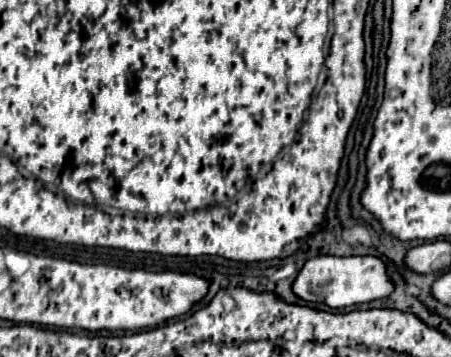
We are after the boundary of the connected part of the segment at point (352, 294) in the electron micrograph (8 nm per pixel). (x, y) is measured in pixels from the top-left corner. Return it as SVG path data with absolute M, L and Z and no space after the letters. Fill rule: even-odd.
M317 256L301 268L293 292L307 302L325 302L331 308L347 308L353 304L387 298L395 284L387 276L387 264L377 256Z

